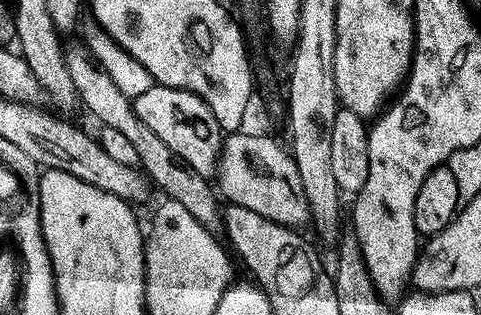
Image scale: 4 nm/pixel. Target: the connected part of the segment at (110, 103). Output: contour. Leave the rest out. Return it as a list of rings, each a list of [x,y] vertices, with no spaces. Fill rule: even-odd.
[[[79,44],[79,46],[71,47],[68,45],[63,54],[82,109],[87,109],[96,118],[96,123],[121,131],[131,141],[133,148],[137,151],[139,166],[143,173],[158,189],[160,186],[167,193],[166,197],[170,201],[185,204],[185,208],[189,208],[189,214],[197,219],[206,230],[218,231],[221,226],[221,205],[219,206],[220,199],[212,183],[210,186],[207,183],[210,181],[204,175],[198,174],[192,166],[186,166],[175,155],[173,148],[168,148],[142,120],[137,118],[134,101],[127,98],[125,92],[121,92],[121,88],[113,84],[113,80],[109,80],[109,74],[95,63],[95,57],[86,45]]]

